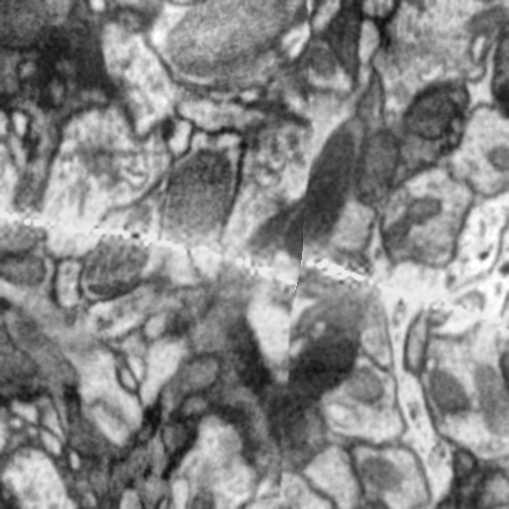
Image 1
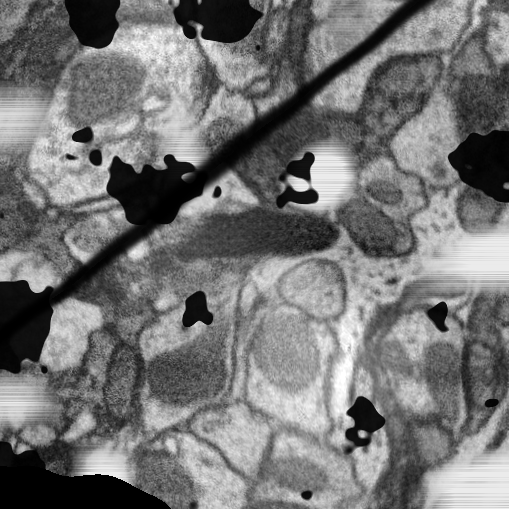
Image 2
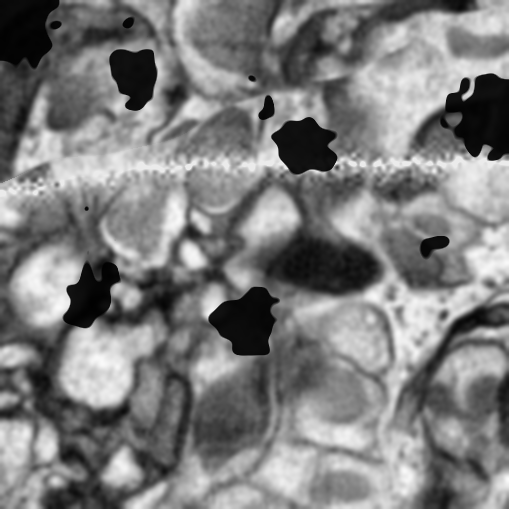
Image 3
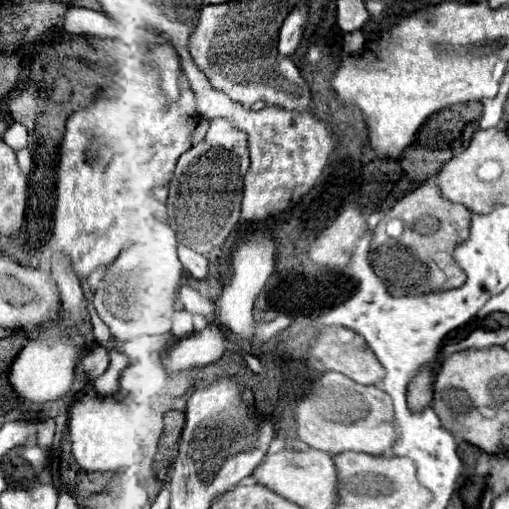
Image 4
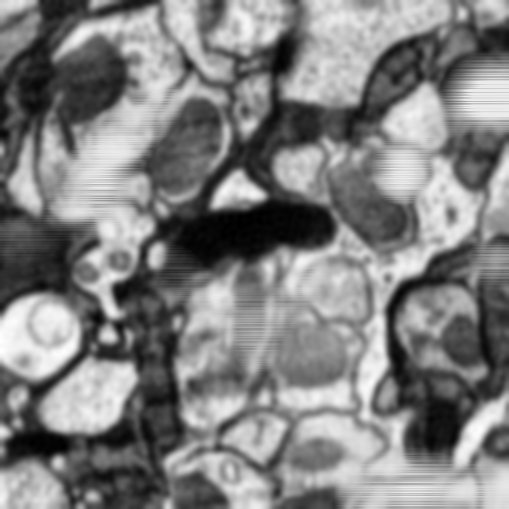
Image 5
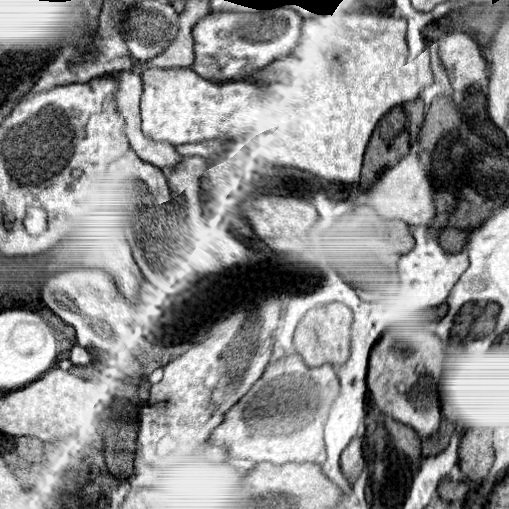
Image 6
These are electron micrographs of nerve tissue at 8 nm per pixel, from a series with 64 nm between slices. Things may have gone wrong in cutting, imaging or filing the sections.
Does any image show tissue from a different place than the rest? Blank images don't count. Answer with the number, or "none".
none

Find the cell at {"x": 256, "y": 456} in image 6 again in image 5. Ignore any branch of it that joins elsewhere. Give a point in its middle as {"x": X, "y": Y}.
{"x": 311, "y": 364}

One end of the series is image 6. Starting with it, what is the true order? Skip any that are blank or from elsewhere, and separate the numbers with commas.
6, 5, 2, 3, 4, 1

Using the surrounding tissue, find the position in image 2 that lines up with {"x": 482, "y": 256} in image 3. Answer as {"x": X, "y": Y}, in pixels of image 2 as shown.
{"x": 434, "y": 224}

